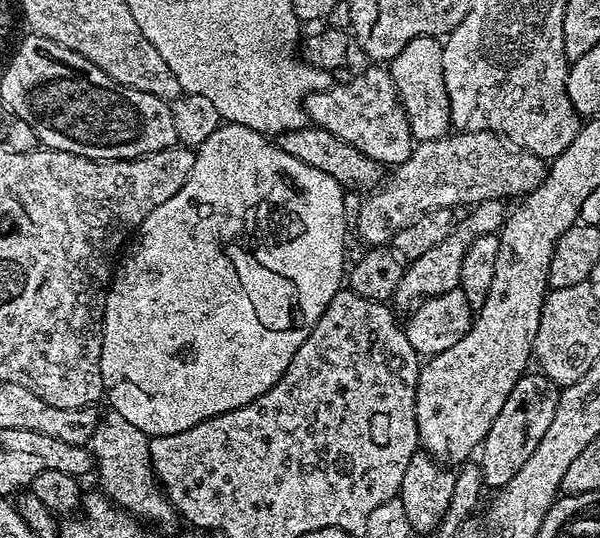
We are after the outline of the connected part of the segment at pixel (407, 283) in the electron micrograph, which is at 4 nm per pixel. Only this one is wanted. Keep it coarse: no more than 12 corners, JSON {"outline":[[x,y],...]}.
{"outline":[[502,200],[476,204],[453,232],[402,270],[392,297],[413,309],[460,288],[463,257],[500,232]]}

